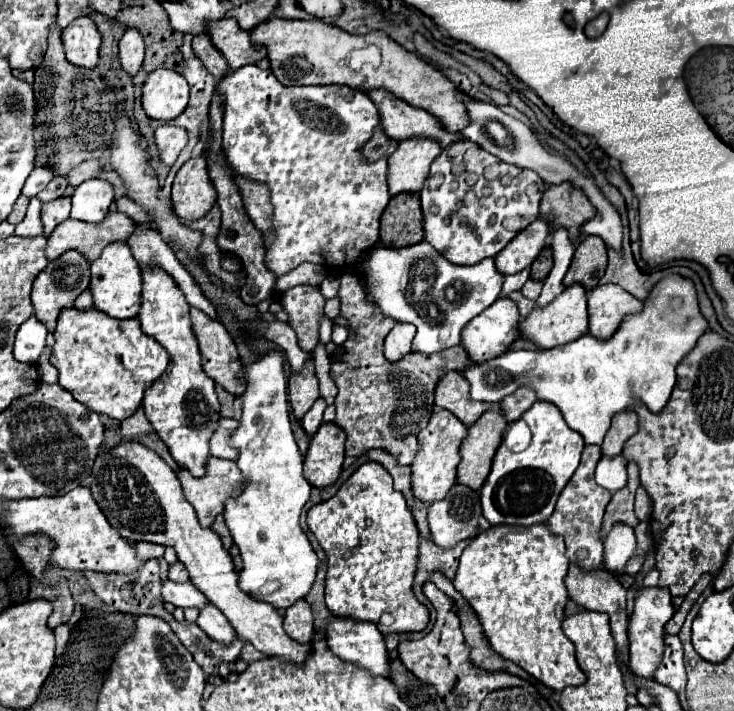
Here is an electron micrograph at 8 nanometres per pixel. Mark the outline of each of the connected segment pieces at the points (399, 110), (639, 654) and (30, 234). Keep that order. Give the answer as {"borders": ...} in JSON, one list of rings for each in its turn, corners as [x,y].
{"borders":[[[[372,90],[368,92],[368,96],[378,106],[382,128],[392,140],[402,142],[408,138],[422,136],[440,142],[442,148],[448,148],[452,142],[462,138],[456,132],[448,132],[432,114],[424,112],[422,108],[414,108],[406,104],[404,100],[396,98],[386,90]]],[[[640,588],[638,596],[634,600],[634,610],[630,614],[628,622],[628,638],[630,638],[630,668],[634,674],[640,674],[644,678],[654,676],[656,664],[660,662],[660,656],[664,652],[664,624],[672,618],[672,596],[666,588]]],[[[32,198],[28,204],[28,212],[20,224],[16,224],[16,236],[20,238],[34,238],[34,236],[44,236],[42,230],[42,220],[40,220],[40,206],[42,202],[38,198]]]]}

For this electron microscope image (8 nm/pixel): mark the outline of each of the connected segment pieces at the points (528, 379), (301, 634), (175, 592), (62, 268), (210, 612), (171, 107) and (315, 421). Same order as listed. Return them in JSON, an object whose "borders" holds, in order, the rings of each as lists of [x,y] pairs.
{"borders":[[[[668,274],[650,290],[648,298],[642,302],[642,312],[634,316],[628,314],[620,322],[612,338],[598,340],[590,334],[584,334],[566,346],[556,346],[550,350],[506,352],[482,364],[468,366],[464,370],[464,376],[470,382],[470,398],[484,400],[484,402],[500,402],[504,396],[526,386],[536,392],[538,400],[548,400],[556,404],[566,424],[578,434],[582,434],[586,444],[602,444],[614,414],[626,410],[628,406],[636,402],[642,402],[654,414],[658,414],[666,406],[666,402],[670,400],[672,388],[676,384],[676,366],[682,362],[682,358],[688,352],[692,352],[698,338],[708,330],[710,326],[708,326],[708,320],[700,314],[692,280],[682,278],[680,274]]],[[[298,600],[284,614],[286,634],[298,642],[312,642],[312,634],[314,634],[312,624],[314,624],[314,616],[312,616],[312,608],[306,600]]],[[[172,580],[162,582],[162,600],[180,608],[188,608],[188,606],[200,608],[206,604],[206,596],[190,580],[188,582],[172,582]]],[[[66,250],[64,256],[58,256],[52,260],[34,280],[32,286],[32,304],[34,304],[34,314],[36,318],[48,328],[48,332],[54,332],[56,320],[62,308],[72,306],[76,296],[84,292],[90,284],[90,272],[88,272],[88,260],[78,252],[78,250]]],[[[210,602],[204,608],[200,608],[200,616],[198,616],[196,624],[210,638],[214,638],[214,640],[218,640],[222,644],[230,644],[234,640],[234,636],[236,636],[234,628],[230,628],[230,622],[224,618],[224,614],[216,606],[212,606]]],[[[168,68],[150,72],[142,88],[142,106],[152,120],[174,120],[188,104],[188,82]]],[[[318,398],[312,404],[312,408],[306,412],[306,416],[302,418],[302,426],[304,426],[304,430],[306,430],[308,436],[312,436],[316,432],[316,428],[322,424],[322,412],[324,412],[324,408],[326,408],[324,398]]]]}

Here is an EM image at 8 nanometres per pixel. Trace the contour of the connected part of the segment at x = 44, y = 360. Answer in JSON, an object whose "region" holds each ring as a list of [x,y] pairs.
{"region":[[[46,346],[46,350],[42,352],[42,356],[40,356],[40,360],[38,360],[38,374],[40,374],[40,380],[42,382],[50,382],[50,384],[54,384],[54,382],[58,382],[58,372],[56,372],[56,368],[50,364],[50,346]]]}

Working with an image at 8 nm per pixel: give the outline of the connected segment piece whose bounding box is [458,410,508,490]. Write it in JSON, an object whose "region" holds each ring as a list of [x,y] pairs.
{"region":[[[484,412],[480,420],[468,430],[466,440],[460,446],[460,464],[458,464],[458,482],[472,488],[480,490],[490,466],[492,466],[492,456],[496,454],[502,434],[506,430],[508,422],[504,420],[502,412]]]}

